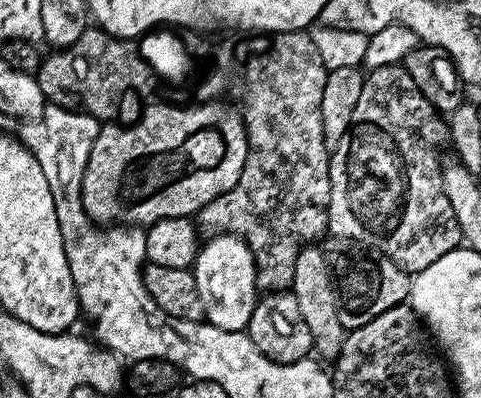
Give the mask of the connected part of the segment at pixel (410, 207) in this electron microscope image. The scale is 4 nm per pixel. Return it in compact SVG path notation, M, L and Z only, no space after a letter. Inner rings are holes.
M402 64L387 65L370 70L364 76L361 87L361 99L357 99L357 108L353 110L353 119L349 131L337 143L337 147L331 153L331 190L329 191L329 203L327 204L327 228L333 234L344 237L347 241L360 241L363 245L372 245L372 250L378 251L385 257L391 257L397 264L402 265L408 271L418 271L429 267L429 263L437 263L441 255L460 248L463 241L463 232L457 223L457 215L453 215L453 207L449 203L449 195L445 193L443 186L443 165L439 161L439 144L448 140L448 122L444 120L438 109L432 107L429 99L421 95L421 87L413 83L409 71Z

